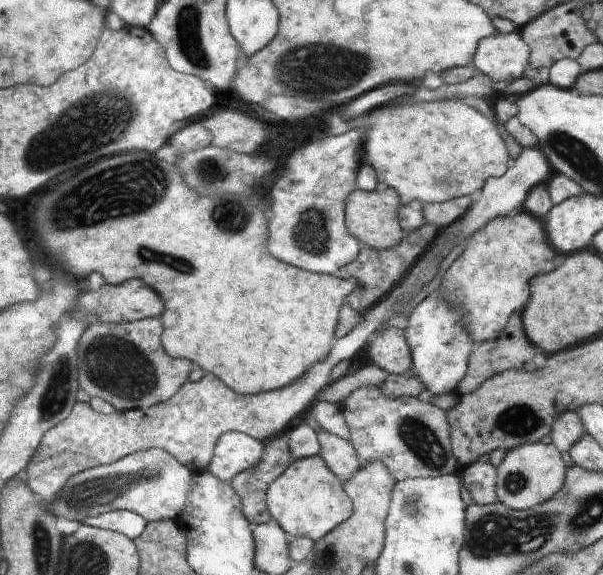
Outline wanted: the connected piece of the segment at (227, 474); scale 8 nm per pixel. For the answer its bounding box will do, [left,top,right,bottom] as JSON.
[208,431,264,482]

